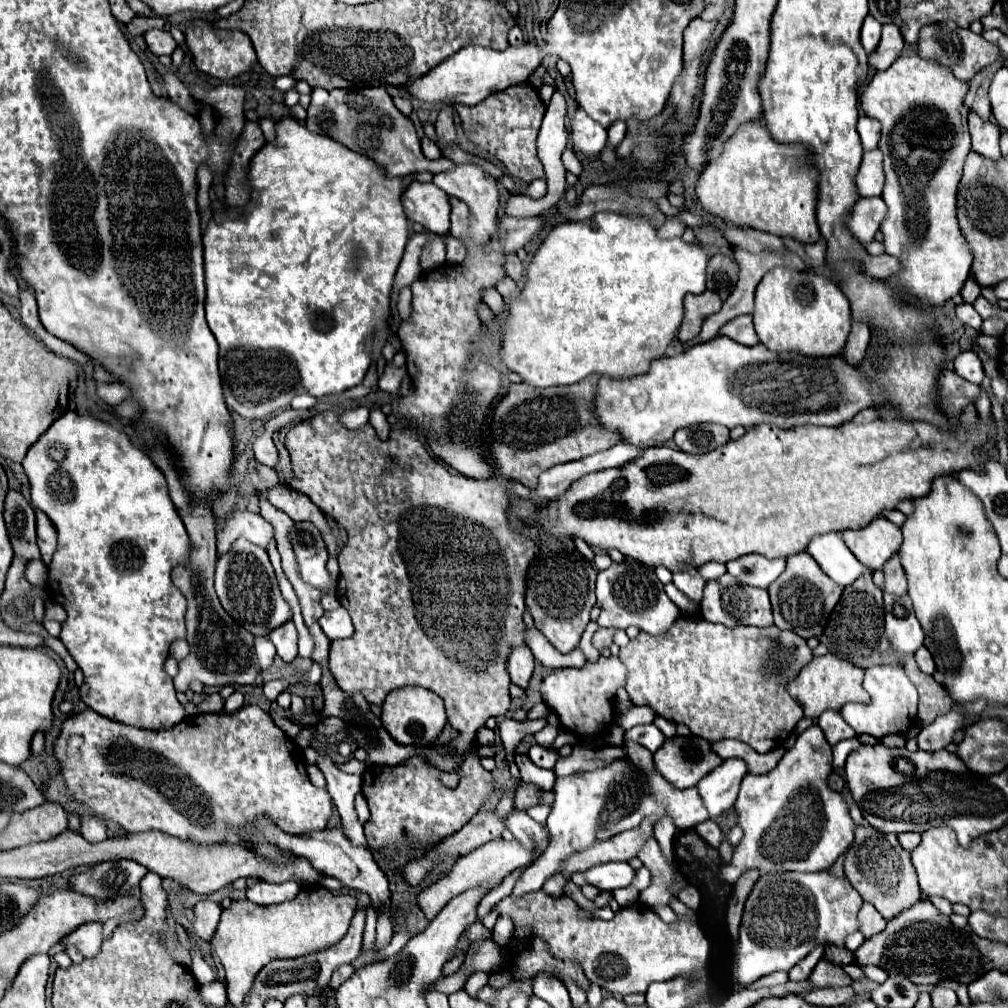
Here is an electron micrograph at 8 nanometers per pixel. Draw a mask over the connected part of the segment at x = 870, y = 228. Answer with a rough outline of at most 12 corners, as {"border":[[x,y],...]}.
{"border":[[864,197],[846,217],[862,245],[874,239],[884,217],[882,197]]}

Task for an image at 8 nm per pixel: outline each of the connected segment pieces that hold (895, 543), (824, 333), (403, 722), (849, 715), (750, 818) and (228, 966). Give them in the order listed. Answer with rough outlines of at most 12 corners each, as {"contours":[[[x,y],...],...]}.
{"contours":[[[884,517],[842,531],[846,547],[872,571],[902,545]],[[776,267],[756,287],[760,343],[840,355],[850,303],[814,271]],[[396,689],[380,721],[396,743],[426,747],[446,725],[428,689]],[[900,665],[866,669],[870,703],[840,711],[856,735],[916,723],[918,693]],[[818,725],[734,805],[720,879],[816,873],[852,845]],[[306,887],[222,911],[210,947],[240,1007],[270,961],[346,935],[356,897]]]}

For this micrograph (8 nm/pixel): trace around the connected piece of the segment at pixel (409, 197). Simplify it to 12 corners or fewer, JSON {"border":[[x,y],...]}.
{"border":[[434,183],[402,193],[406,217],[436,235],[450,231],[450,201]]}

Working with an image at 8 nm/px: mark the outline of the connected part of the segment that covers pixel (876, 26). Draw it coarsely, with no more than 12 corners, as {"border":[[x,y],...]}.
{"border":[[872,15],[864,19],[860,41],[866,53],[880,41],[880,25]]}

